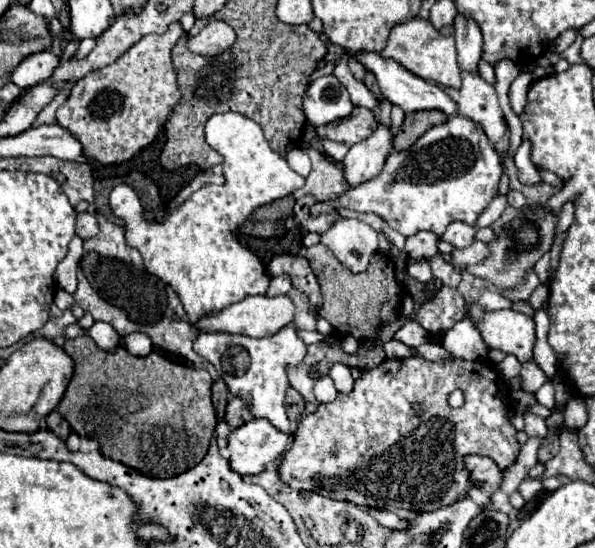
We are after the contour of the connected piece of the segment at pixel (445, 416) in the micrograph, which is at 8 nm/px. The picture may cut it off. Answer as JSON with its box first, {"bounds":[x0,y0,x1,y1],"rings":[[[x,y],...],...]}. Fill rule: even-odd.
{"bounds":[278,355,520,513],"rings":[[[410,355],[406,359],[386,359],[376,369],[362,371],[350,393],[338,393],[332,403],[320,403],[314,415],[306,415],[300,421],[296,441],[278,465],[282,481],[300,491],[314,491],[336,501],[350,501],[372,509],[386,507],[428,513],[464,499],[474,487],[464,465],[466,455],[490,457],[500,471],[506,471],[516,463],[520,451],[516,429],[508,415],[508,397],[498,385],[498,371],[488,365],[492,363],[456,357],[426,361],[420,355]],[[454,389],[460,389],[466,397],[460,409],[448,407],[448,395]],[[414,403],[420,403],[420,413],[414,411]]]}

